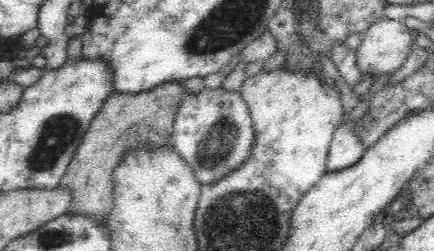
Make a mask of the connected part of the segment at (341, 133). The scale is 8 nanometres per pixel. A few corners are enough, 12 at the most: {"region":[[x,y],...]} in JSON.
{"region":[[353,120],[334,131],[326,173],[355,165],[367,148],[352,131]]}

